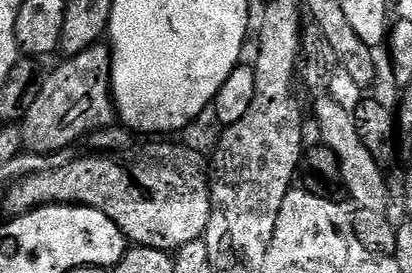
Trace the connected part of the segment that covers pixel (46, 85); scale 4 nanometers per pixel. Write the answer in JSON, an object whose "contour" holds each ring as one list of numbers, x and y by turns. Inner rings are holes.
{"contour":[[104,43,92,44,83,50,83,54,70,56,60,62,61,68,42,79,39,98,35,98,20,125,25,148,33,154,61,152,76,140,84,141,98,128,106,128,115,120,112,51]]}

